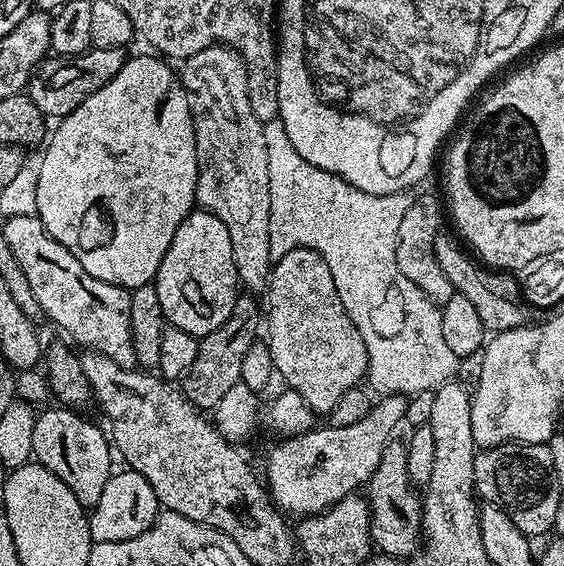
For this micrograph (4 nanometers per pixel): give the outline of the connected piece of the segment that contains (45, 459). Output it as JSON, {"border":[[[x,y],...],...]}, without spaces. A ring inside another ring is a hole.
{"border":[[[54,407],[40,412],[35,418],[33,427],[33,457],[38,464],[45,466],[73,495],[77,495],[77,503],[85,507],[94,507],[97,499],[101,499],[101,491],[105,491],[105,483],[109,483],[113,472],[111,457],[113,445],[108,434],[103,433],[91,421],[82,417],[83,413],[74,408]]]}

